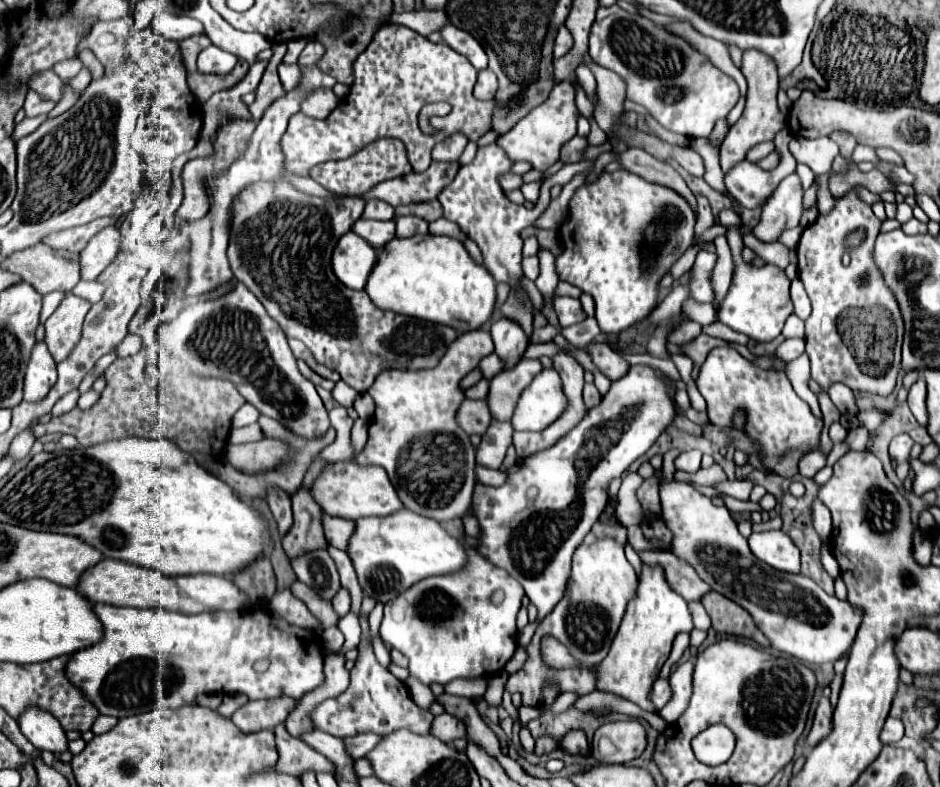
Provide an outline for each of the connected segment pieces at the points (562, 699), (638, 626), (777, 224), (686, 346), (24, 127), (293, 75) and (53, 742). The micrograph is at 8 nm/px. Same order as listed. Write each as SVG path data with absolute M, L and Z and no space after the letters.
M567 692L560 694L549 708L549 712L553 715L561 714L571 707L576 699L577 695L575 695L575 693Z
M643 565L637 597L627 607L627 613L613 639L609 655L599 665L591 667L597 679L595 689L632 701L645 711L655 711L649 699L653 681L659 677L659 671L671 653L671 643L675 635L679 631L689 633L691 629L693 621L687 601L681 595L673 593L673 589L669 589L665 573L661 573L661 567Z
M793 173L779 183L771 199L763 205L763 215L757 227L753 229L753 235L757 235L759 241L775 243L785 229L797 227L803 211L801 199L803 189L797 173Z
M701 333L701 335L697 335L693 341L689 341L689 343L683 343L683 345L681 345L681 351L683 351L685 355L689 355L689 357L695 361L693 379L697 377L699 367L701 367L701 363L705 361L707 353L709 353L713 347L719 347L719 345L727 345L727 343L725 343L725 341L721 341L721 339L713 339L713 337L709 337L709 335L705 335L705 333Z
M41 115L41 117L35 117L35 119L23 119L21 123L17 123L17 127L15 127L15 133L13 133L13 139L17 141L17 139L21 139L21 137L27 137L27 135L31 135L43 121L47 119L47 115Z
M281 63L278 67L278 74L285 91L293 89L293 85L297 85L297 81L299 81L299 67L297 67L297 64Z
M29 705L19 715L17 723L21 727L21 733L37 749L47 749L47 751L53 751L53 753L59 753L59 751L65 751L67 749L65 731L61 729L59 721L51 713L43 711L39 707Z

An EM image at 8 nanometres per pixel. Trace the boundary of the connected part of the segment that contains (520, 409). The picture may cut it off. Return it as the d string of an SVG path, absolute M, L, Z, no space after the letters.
M543 369L533 383L521 393L513 413L515 431L541 431L551 425L567 405L563 385L555 369Z

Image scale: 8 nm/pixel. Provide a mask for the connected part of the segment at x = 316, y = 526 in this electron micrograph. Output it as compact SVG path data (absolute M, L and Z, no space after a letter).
M299 489L293 497L293 529L283 537L283 549L289 559L301 557L315 549L327 549L321 529L321 507L313 501L309 489Z

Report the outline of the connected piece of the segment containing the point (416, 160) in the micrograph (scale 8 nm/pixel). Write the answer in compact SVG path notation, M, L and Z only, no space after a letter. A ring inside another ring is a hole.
M383 25L365 53L353 63L353 73L355 83L351 93L343 97L327 119L319 121L303 113L295 113L289 119L289 127L281 137L281 151L289 173L307 177L317 163L347 159L381 137L401 139L413 171L421 173L431 163L431 149L445 139L447 133L463 133L467 139L477 141L489 131L493 101L477 101L473 97L473 85L477 79L475 67L449 45L431 43L405 25ZM435 101L447 101L453 111L443 119L435 119L433 125L439 133L427 137L417 125L417 115L423 105Z

